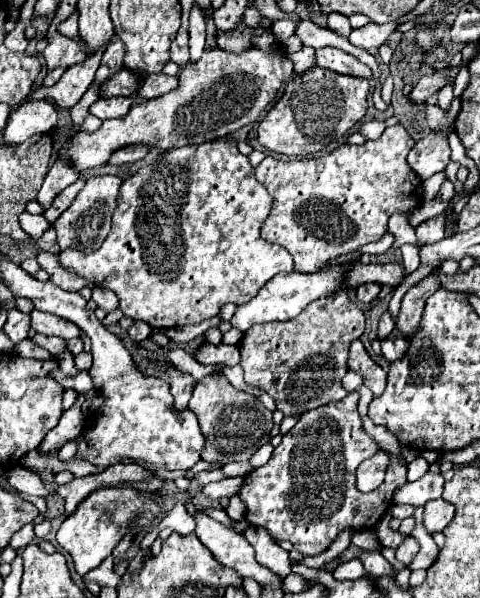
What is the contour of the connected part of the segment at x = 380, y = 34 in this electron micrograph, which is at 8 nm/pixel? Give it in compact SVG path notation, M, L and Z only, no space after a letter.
M399 18L393 20L393 22L387 22L387 24L375 24L375 22L369 22L361 28L355 28L351 30L349 34L349 42L357 48L365 48L365 50L377 50L387 38L389 34L399 26Z

